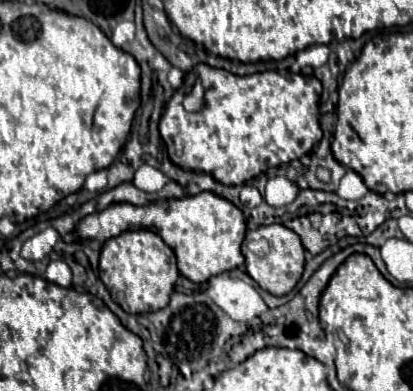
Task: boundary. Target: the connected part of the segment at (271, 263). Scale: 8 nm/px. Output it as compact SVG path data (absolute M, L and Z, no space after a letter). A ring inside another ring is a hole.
M265 225L265 227L257 227L255 231L247 233L247 241L249 239L267 239L271 245L269 255L265 257L257 257L253 255L249 249L243 249L245 255L245 265L247 265L247 273L257 281L257 285L265 291L269 291L271 295L287 295L293 291L293 287L297 285L297 281L301 279L303 273L303 265L305 265L305 249L301 245L301 239L295 231L283 227L283 225Z

